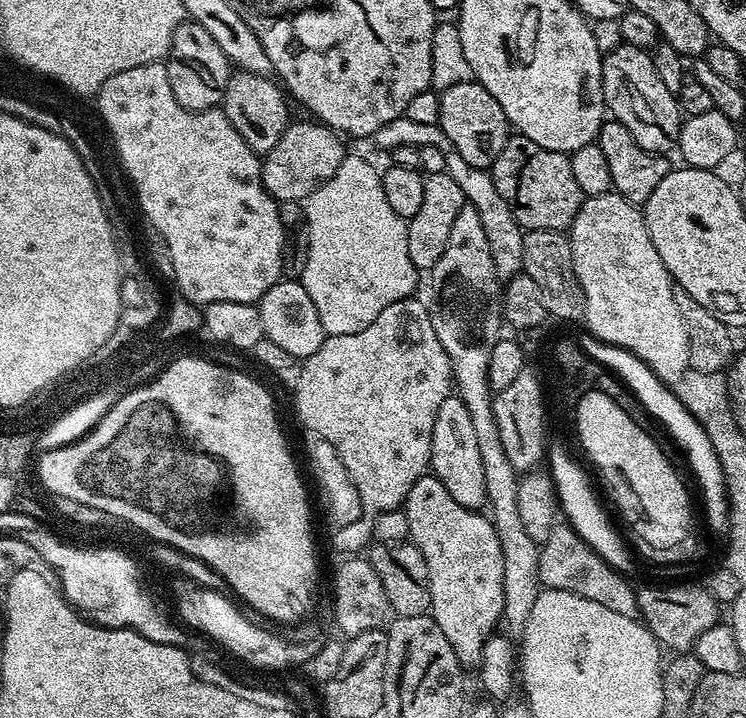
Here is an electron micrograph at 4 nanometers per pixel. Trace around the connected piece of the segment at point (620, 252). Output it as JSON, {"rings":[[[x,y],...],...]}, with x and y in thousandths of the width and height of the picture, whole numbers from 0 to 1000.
{"rings":[[[823,265],[812,270],[790,273],[777,286],[764,319],[769,382],[783,405],[783,444],[787,461],[800,468],[811,479],[838,485],[849,490],[881,526],[891,533],[906,529],[912,518],[918,518],[925,504],[925,471],[914,432],[903,415],[903,391],[893,376],[871,326],[866,320],[862,294],[830,273]]]}

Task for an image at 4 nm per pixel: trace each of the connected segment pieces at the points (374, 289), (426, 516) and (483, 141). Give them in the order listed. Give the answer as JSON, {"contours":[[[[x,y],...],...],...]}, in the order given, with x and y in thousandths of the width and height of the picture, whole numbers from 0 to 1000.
{"contours":[[[[488,223],[462,226],[453,231],[448,248],[442,248],[418,266],[416,281],[408,284],[408,297],[413,305],[413,359],[406,364],[399,390],[408,396],[412,409],[430,444],[436,464],[441,468],[475,465],[523,421],[548,416],[558,401],[560,375],[550,365],[547,352],[547,313],[531,295],[525,295],[527,280],[513,269],[511,241],[499,228]]],[[[578,660],[563,663],[560,671],[550,677],[550,688],[542,695],[539,710],[550,727],[547,744],[551,756],[556,758],[566,777],[571,777],[579,834],[576,857],[587,866],[592,883],[598,883],[598,894],[609,900],[609,911],[618,926],[642,926],[646,905],[666,879],[665,868],[668,872],[676,857],[672,742],[665,742],[664,733],[651,720],[643,719],[649,716],[609,699],[609,694],[603,694],[603,682],[598,682],[587,664]]],[[[635,111],[597,124],[588,138],[588,175],[603,195],[610,216],[617,217],[623,233],[655,235],[684,188],[681,166],[666,138]]]]}

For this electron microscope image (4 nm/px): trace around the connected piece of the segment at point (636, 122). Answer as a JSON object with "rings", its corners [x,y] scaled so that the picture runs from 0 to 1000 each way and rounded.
{"rings":[[[836,60],[807,82],[807,131],[819,166],[834,170],[861,209],[881,214],[899,213],[909,202],[914,155],[908,130],[893,125],[887,103],[877,97],[874,72]]]}

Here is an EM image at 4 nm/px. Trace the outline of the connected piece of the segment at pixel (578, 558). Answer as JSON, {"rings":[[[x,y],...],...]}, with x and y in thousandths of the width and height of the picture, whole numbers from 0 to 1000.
{"rings":[[[748,727],[744,735],[737,738],[737,749],[732,759],[733,818],[791,833],[791,838],[802,838],[807,844],[812,844],[812,850],[823,850],[823,855],[839,855],[851,859],[857,854],[855,838],[853,837],[854,820],[846,819],[842,811],[845,808],[840,801],[832,801],[819,791],[760,728]]]}

